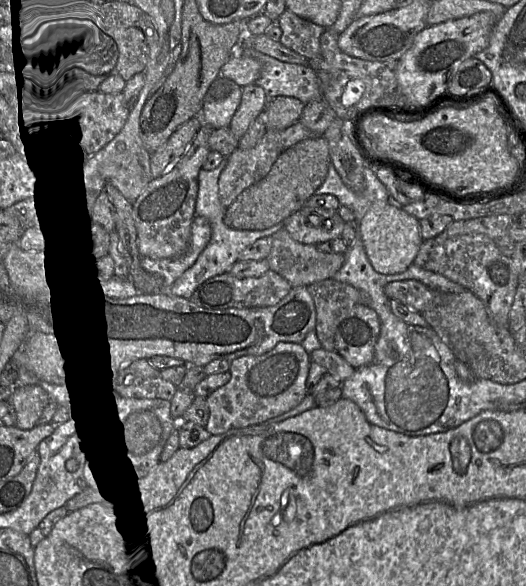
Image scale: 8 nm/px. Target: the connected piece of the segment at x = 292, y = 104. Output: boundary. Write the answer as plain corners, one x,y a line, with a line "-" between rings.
277,97
269,100
265,109
267,130
284,130
299,121
304,105
291,97

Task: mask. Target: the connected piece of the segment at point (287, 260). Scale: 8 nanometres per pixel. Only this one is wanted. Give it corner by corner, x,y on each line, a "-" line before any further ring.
281,229
271,237
271,250
266,259
270,270
283,277
294,288
309,287
325,279
334,278
345,261
345,254
319,251
316,245
299,243
285,229

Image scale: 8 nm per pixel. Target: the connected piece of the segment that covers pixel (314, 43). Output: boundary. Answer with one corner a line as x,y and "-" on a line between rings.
285,10
275,22
282,30
280,43
309,61
320,54
320,37
324,28

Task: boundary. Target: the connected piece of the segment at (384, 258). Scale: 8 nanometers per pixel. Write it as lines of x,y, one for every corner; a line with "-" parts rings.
376,202
358,221
359,238
374,270
380,274
404,272
413,263
423,242
419,220
387,202

